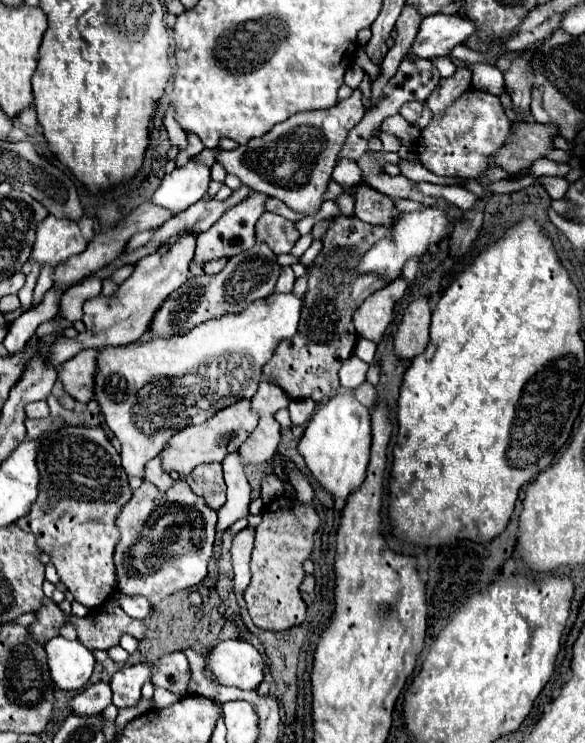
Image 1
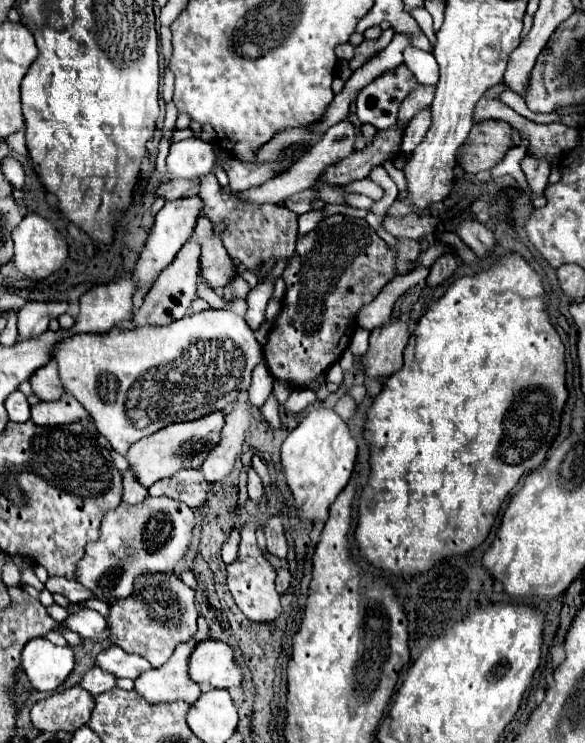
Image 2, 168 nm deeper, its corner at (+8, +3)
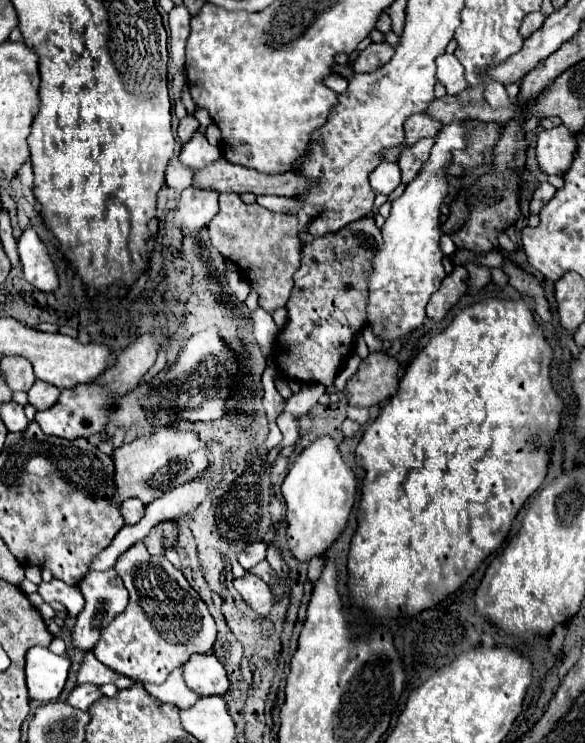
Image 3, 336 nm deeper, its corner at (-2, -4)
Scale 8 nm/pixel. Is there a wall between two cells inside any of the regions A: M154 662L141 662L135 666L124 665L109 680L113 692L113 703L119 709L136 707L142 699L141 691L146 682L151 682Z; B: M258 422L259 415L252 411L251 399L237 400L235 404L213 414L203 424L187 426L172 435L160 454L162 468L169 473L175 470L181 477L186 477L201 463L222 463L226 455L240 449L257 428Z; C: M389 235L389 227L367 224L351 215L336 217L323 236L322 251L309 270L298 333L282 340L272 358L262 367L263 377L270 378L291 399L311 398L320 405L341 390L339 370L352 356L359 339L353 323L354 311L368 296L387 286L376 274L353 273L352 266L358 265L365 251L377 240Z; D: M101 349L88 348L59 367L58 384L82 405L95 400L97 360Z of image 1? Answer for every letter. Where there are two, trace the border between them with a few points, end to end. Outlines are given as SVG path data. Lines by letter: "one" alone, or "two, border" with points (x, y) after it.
A: one
B: one
C: one
D: one

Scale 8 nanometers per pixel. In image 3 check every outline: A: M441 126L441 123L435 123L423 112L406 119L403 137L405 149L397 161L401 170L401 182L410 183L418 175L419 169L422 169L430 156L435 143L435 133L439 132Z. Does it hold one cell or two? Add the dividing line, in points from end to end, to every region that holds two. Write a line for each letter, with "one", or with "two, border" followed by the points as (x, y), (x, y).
A: two, border (434, 137), (421, 137), (405, 148)

